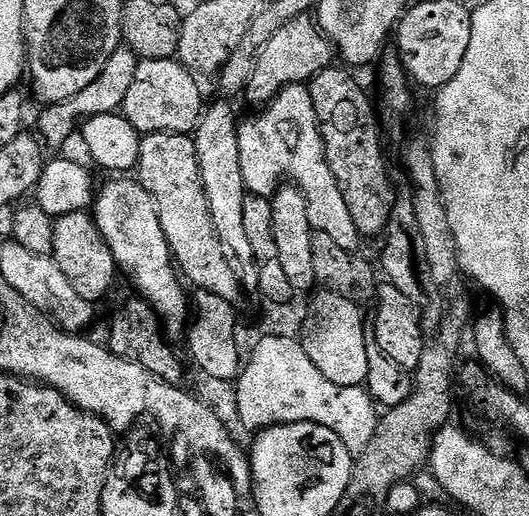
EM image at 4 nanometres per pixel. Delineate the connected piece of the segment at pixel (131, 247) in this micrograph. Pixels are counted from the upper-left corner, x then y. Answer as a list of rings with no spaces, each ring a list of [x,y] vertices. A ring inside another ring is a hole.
[[[107,180],[111,181],[105,182],[103,190],[100,188],[94,194],[93,216],[97,227],[105,243],[109,243],[109,251],[113,251],[116,266],[122,272],[124,269],[128,279],[135,284],[139,292],[136,294],[155,308],[166,336],[182,338],[189,326],[189,293],[187,297],[183,290],[184,282],[177,272],[177,262],[171,256],[171,248],[165,239],[165,231],[161,231],[157,203],[153,203],[153,195],[149,195],[138,180]]]

